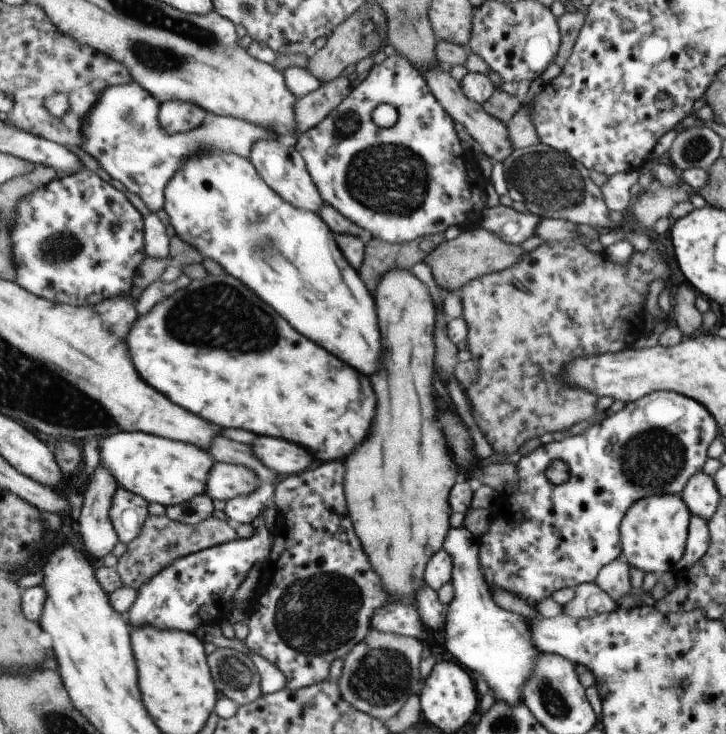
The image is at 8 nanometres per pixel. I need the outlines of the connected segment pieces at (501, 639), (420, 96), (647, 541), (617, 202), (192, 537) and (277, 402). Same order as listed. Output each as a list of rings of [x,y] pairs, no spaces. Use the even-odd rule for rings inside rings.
[[[458,526],[449,528],[443,550],[452,555],[451,584],[453,598],[446,605],[445,644],[447,652],[465,666],[465,670],[483,678],[494,700],[515,706],[521,700],[521,688],[530,680],[538,650],[535,650],[529,624],[521,615],[508,612],[493,603],[477,558],[478,541],[469,530]]]
[[[397,53],[373,65],[367,76],[353,85],[349,94],[321,124],[298,138],[296,149],[308,164],[309,174],[321,192],[321,198],[341,216],[359,226],[372,238],[385,242],[411,242],[415,238],[431,236],[441,238],[445,228],[471,222],[475,213],[481,213],[481,188],[471,184],[471,162],[463,160],[461,142],[453,130],[453,122],[437,102],[424,77]],[[379,104],[391,104],[396,110],[397,122],[389,128],[377,128],[371,120],[371,110]]]
[[[655,494],[640,498],[624,514],[620,521],[621,557],[628,566],[635,566],[641,572],[662,574],[677,568],[677,560],[683,554],[689,524],[688,507],[680,494]]]
[[[619,172],[609,176],[606,182],[600,186],[600,191],[605,206],[610,212],[623,212],[628,209],[631,196],[629,189],[634,183],[635,175],[632,173]]]
[[[167,514],[153,515],[145,521],[139,536],[128,544],[127,552],[118,558],[118,566],[115,569],[124,586],[138,589],[179,558],[235,539],[239,539],[239,535],[230,520],[211,517],[198,525],[188,525],[173,521]]]
[[[207,274],[204,279],[194,279],[187,288],[159,302],[149,314],[139,315],[127,344],[141,378],[179,406],[209,418],[209,422],[301,442],[317,454],[316,463],[347,456],[363,440],[373,416],[375,398],[367,378],[293,330],[273,306],[265,304],[243,282],[231,278],[225,282],[225,278]]]

